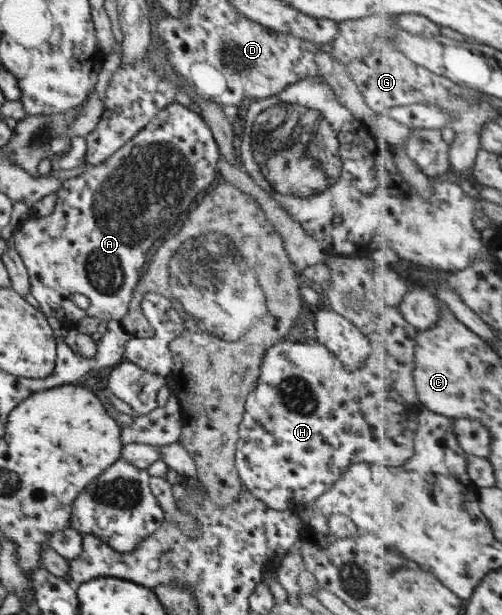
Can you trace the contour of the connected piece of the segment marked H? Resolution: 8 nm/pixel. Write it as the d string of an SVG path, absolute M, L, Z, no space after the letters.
M367 328L371 352L358 369L347 370L329 349L312 340L275 343L263 353L254 390L245 396L242 420L237 427L234 463L243 490L276 511L313 502L353 463L400 467L415 455L417 405L410 405L393 386L390 356Z

